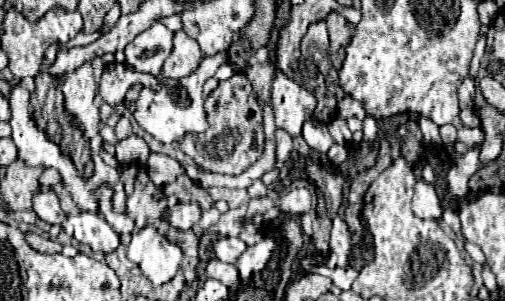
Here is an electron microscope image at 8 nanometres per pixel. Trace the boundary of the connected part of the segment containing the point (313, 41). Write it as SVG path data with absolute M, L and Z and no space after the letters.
M319 20L319 22L313 22L307 30L307 34L303 36L300 44L301 54L310 59L313 63L317 64L317 68L321 70L321 74L325 76L325 82L327 82L327 88L341 100L345 98L347 94L343 92L341 84L339 84L339 78L329 62L329 34L327 26L325 26L325 20Z

